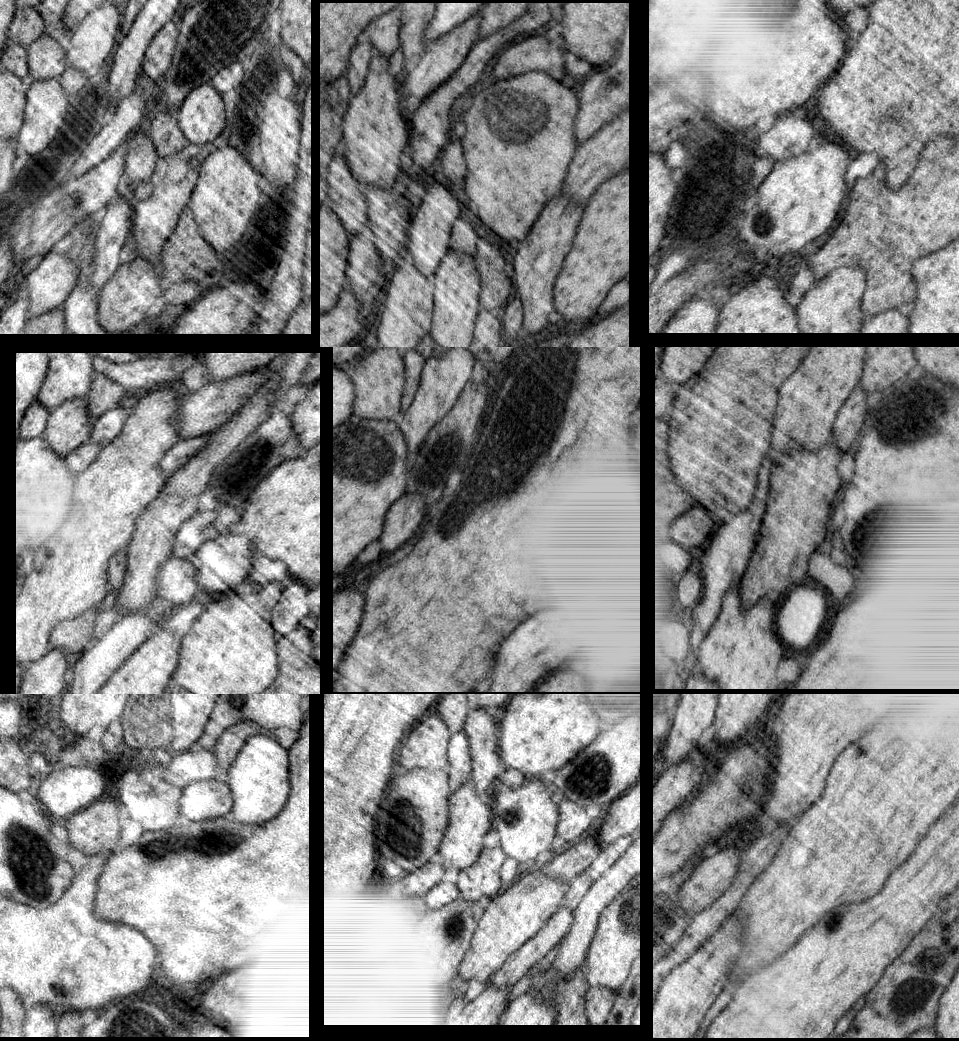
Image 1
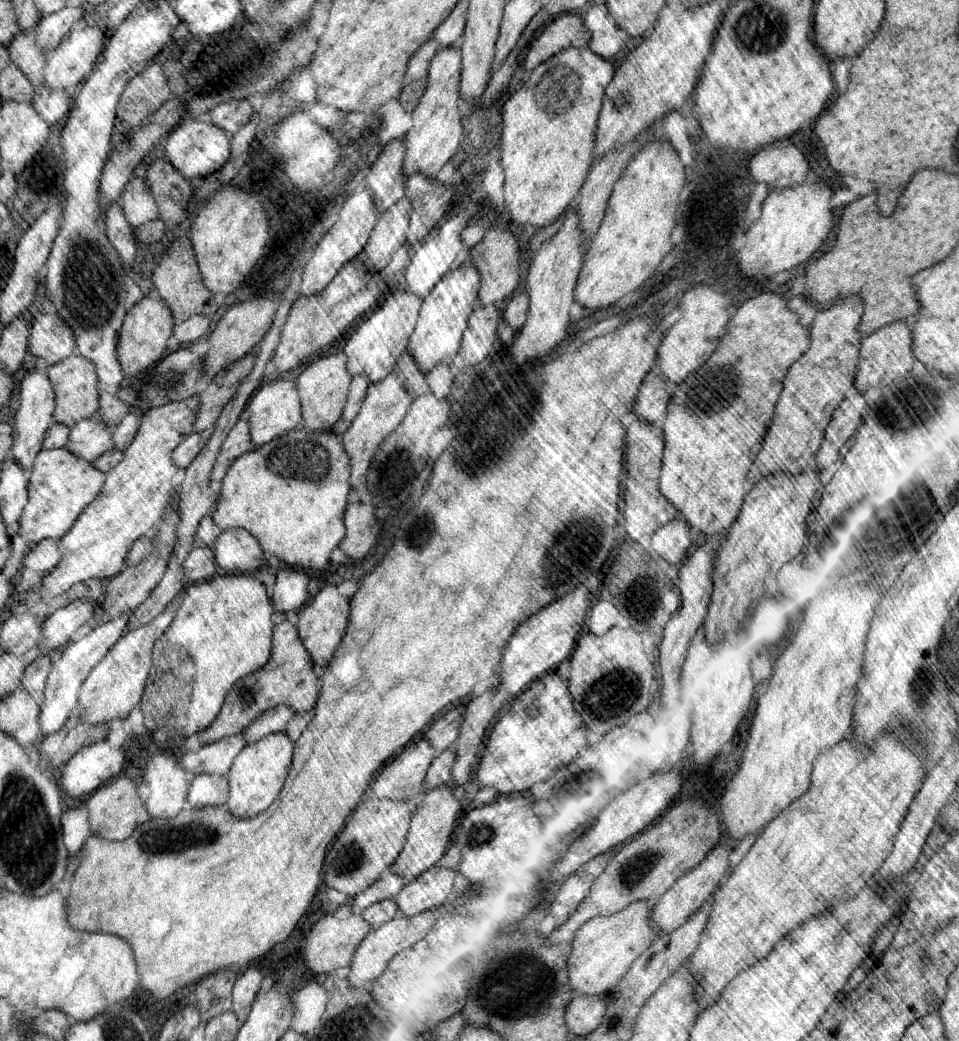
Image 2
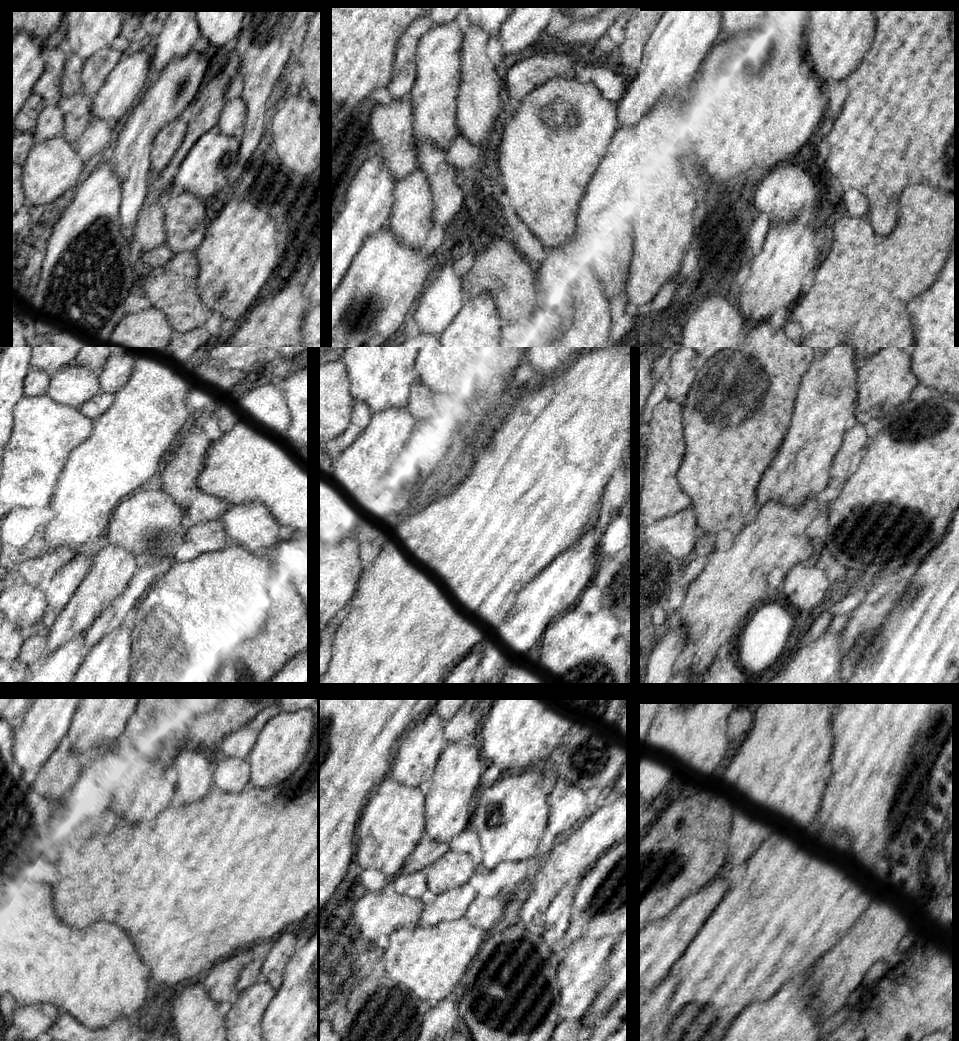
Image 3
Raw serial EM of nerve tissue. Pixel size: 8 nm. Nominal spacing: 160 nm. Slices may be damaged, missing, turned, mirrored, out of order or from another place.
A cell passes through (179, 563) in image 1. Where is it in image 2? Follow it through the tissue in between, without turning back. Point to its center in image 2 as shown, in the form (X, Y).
(202, 564)

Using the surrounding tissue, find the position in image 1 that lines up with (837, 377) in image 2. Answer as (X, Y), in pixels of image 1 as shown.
(837, 384)

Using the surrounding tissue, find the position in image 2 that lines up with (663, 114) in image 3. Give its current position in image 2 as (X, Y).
(672, 72)

